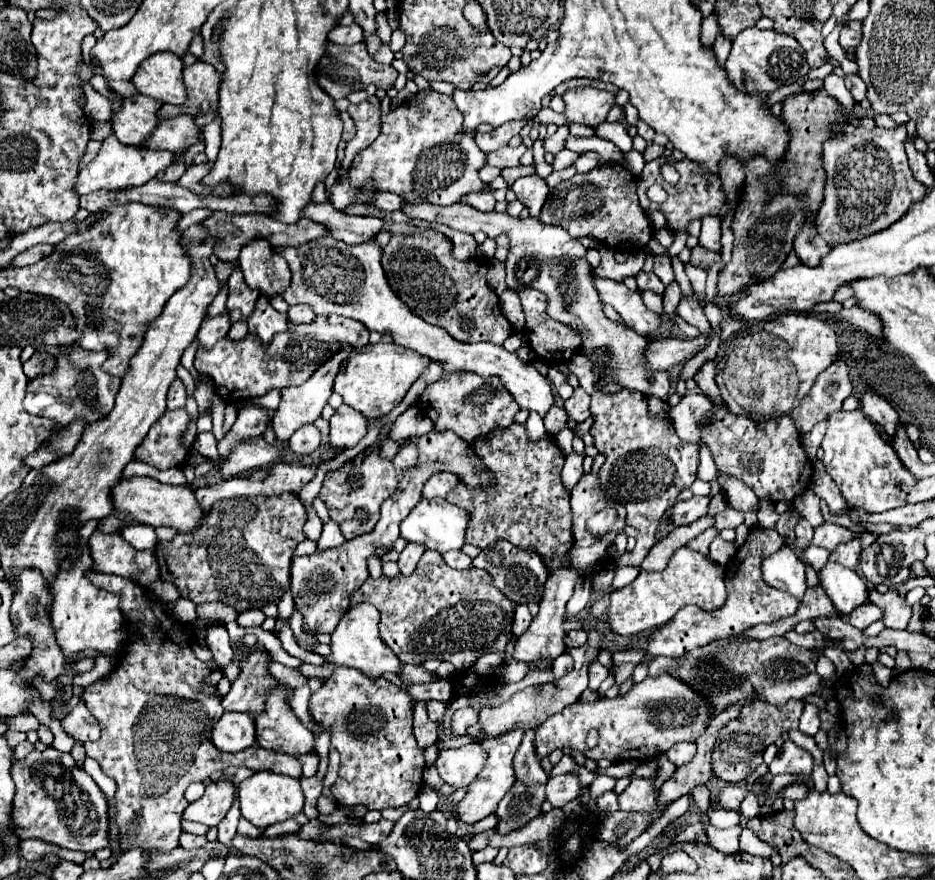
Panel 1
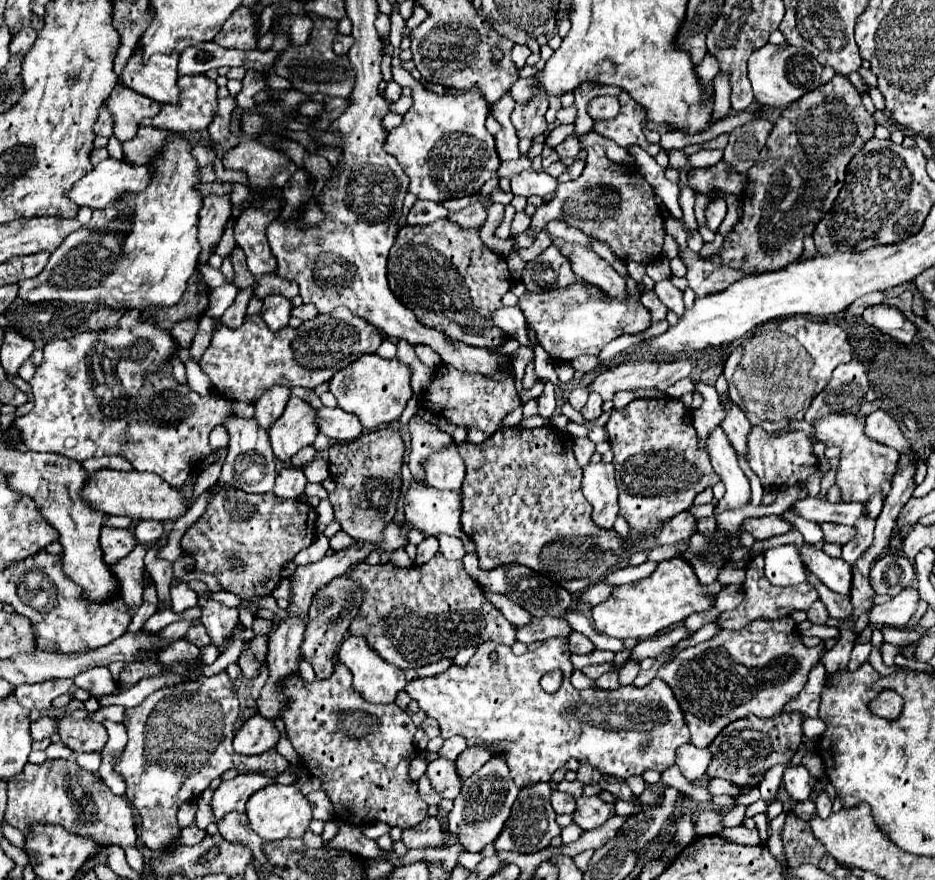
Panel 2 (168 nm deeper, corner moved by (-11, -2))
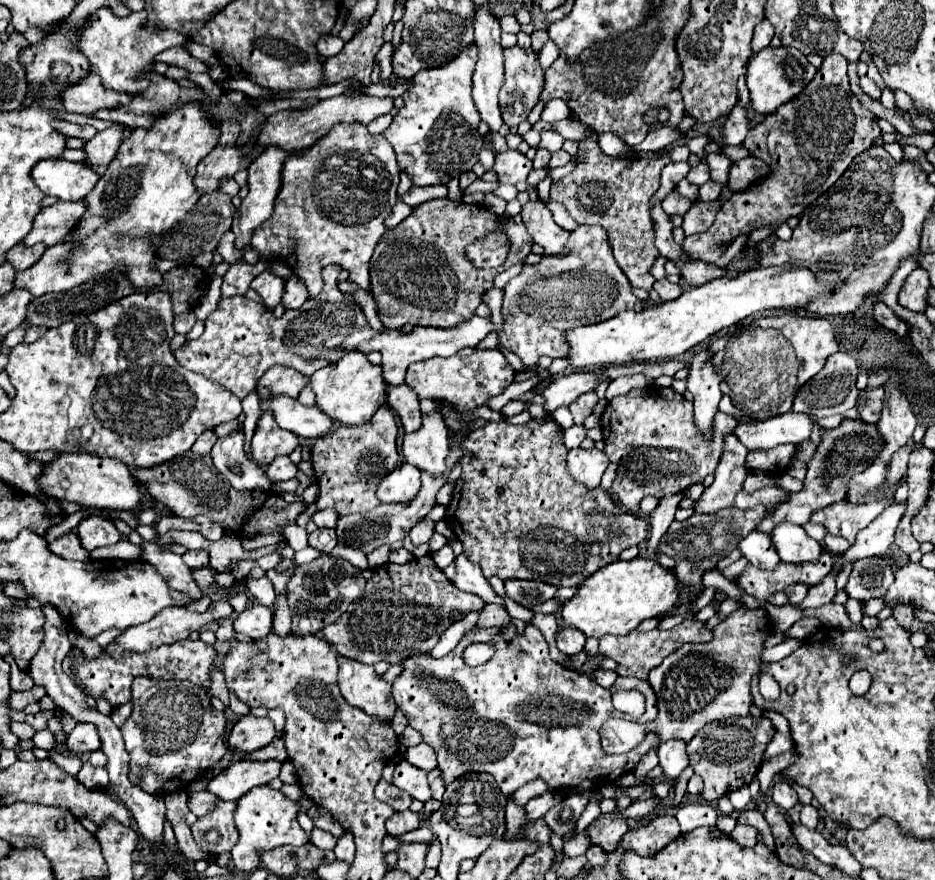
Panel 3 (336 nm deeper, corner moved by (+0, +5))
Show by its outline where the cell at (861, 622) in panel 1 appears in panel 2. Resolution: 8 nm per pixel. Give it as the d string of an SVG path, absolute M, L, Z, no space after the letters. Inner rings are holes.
M915 585L911 589L903 589L897 597L889 599L883 605L871 609L871 623L885 623L893 627L905 627L919 605L919 591Z

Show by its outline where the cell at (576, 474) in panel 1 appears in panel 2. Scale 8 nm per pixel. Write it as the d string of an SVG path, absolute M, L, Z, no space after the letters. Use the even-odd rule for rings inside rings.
M589 437L575 439L573 453L575 453L575 459L577 459L577 463L579 463L581 467L585 467L585 465L591 461L591 455L595 453L595 443L593 443Z

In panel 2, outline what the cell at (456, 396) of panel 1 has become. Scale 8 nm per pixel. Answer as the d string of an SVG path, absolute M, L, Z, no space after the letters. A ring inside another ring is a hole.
M511 363L505 369L505 373L507 373L507 379L495 381L481 373L463 373L451 365L439 365L435 369L431 385L421 395L423 407L447 417L455 425L467 427L469 443L483 443L491 433L495 433L499 429L499 423L503 421L503 417L521 405L519 391L511 377L513 375Z

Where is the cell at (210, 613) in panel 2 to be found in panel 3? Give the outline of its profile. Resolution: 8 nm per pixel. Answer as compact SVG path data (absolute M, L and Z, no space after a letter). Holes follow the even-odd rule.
M144 542L142 550L144 550L144 558L152 562L152 566L156 566L156 570L164 576L164 580L172 590L178 590L192 600L200 600L204 596L192 578L192 570L182 562L178 554L164 552L160 546L150 542Z

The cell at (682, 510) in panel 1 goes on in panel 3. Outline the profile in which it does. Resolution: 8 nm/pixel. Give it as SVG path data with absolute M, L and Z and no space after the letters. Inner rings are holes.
M544 416L544 418L532 418L532 420L530 420L530 422L528 422L528 424L522 424L522 426L514 426L514 424L508 424L508 422L486 422L486 424L484 424L484 426L482 426L482 428L480 428L480 430L476 430L476 432L472 432L472 434L468 434L468 438L464 438L464 440L462 440L462 460L460 460L460 464L462 464L462 474L460 474L460 478L458 478L458 480L456 480L456 484L454 484L454 492L452 492L452 500L450 500L450 504L448 504L448 508L446 508L446 516L444 516L444 520L446 520L446 522L448 522L448 526L450 526L450 528L452 528L452 532L454 532L454 534L456 534L456 538L458 538L458 540L460 540L460 542L462 542L462 544L464 544L464 554L466 554L466 556L468 556L468 560L470 560L470 562L476 562L476 564L480 564L480 568L482 568L482 572L484 572L484 576L486 576L486 578L490 578L490 576L498 576L498 578L502 578L502 580L508 580L508 578L524 578L524 580L540 580L540 582L548 582L548 584L552 584L552 586L556 586L556 588L558 588L558 586L576 586L576 584L582 584L582 582L584 582L584 578L588 578L588 576L590 576L590 574L594 574L594 572L596 572L596 570L600 570L600 568L604 568L604 566L608 566L608 564L610 564L610 562L614 562L614 560L618 560L618 556L620 556L620 552L622 552L622 550L626 550L626 548L630 548L630 546L638 546L638 544L642 544L642 542L644 542L644 540L646 540L646 538L648 538L648 534L650 534L650 524L648 524L648 522L644 522L644 518L642 518L642 516L638 516L638 514L628 514L628 512L622 512L622 510L620 510L620 508L618 508L618 506L616 506L616 504L614 504L614 502L612 502L612 498L610 498L610 496L608 496L608 494L606 494L606 492L602 492L602 490L600 490L600 488L598 488L598 490L588 490L588 488L586 488L586 486L580 486L580 484L578 484L578 482L574 482L574 480L572 480L572 476L570 476L570 474L568 474L568 470L566 470L566 452L568 452L568 450L566 450L566 446L564 446L564 442L562 442L562 428L560 428L560 426L558 426L558 424L556 424L556 422L554 422L554 418L552 418L552 416ZM606 498L610 498L610 518L590 518L590 516L592 516L592 514L594 514L594 510L606 510L606 506L604 506L604 504L606 504Z

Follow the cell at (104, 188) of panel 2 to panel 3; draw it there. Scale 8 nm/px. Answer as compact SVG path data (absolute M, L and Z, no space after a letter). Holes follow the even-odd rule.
M60 158L38 162L36 170L32 170L32 178L36 178L36 184L44 194L70 202L84 200L100 180L100 176L84 162L68 162Z

